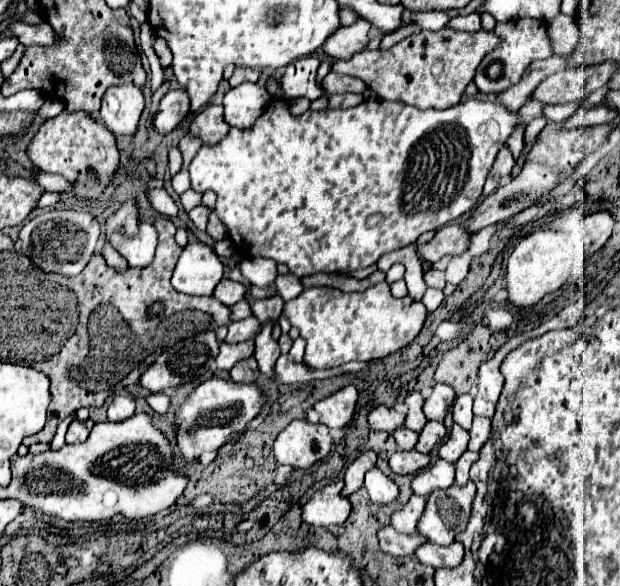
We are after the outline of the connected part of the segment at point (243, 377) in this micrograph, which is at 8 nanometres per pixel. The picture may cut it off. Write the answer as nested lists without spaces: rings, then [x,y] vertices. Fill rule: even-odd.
[[[252,356],[252,358],[240,360],[240,362],[234,366],[234,376],[232,376],[232,380],[234,380],[234,382],[254,382],[258,376],[260,376],[260,370],[258,370],[256,358]]]

